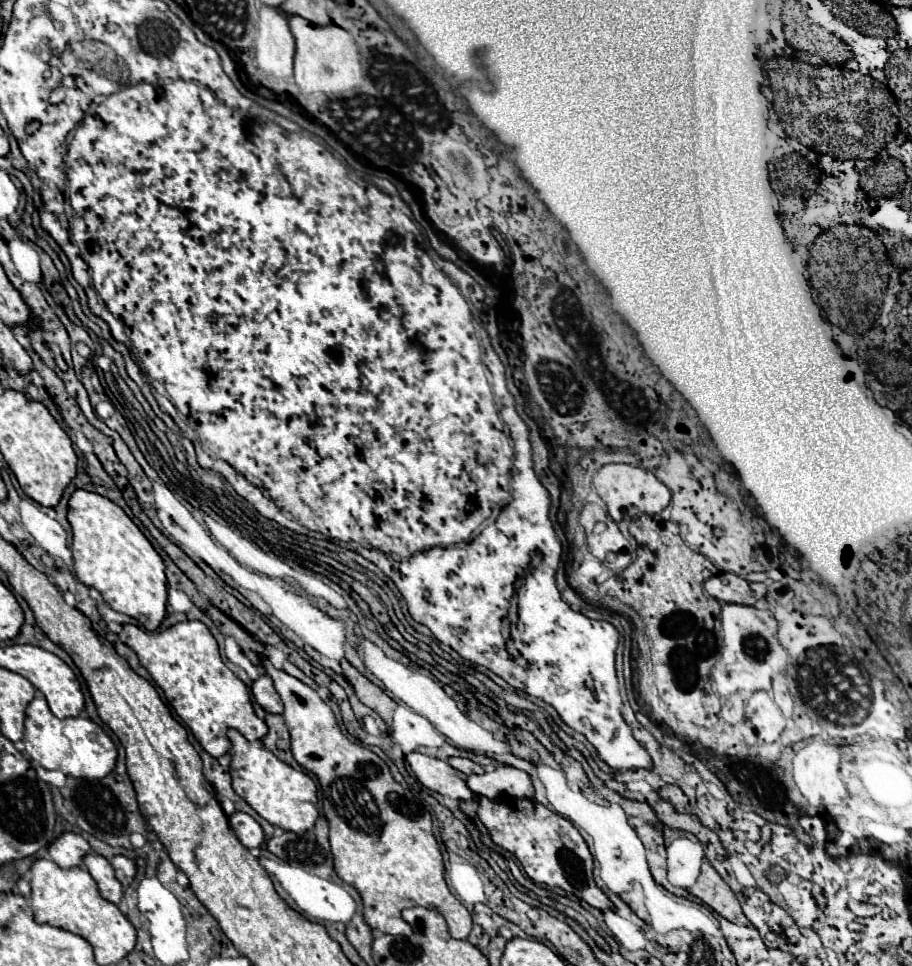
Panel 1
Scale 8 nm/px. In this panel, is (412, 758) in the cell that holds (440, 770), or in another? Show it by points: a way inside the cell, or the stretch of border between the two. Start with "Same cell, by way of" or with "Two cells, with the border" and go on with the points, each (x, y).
Same cell, by way of (425, 768)

